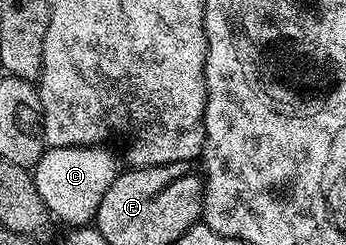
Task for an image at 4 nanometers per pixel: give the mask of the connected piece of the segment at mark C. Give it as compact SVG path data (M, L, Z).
M103 146L95 147L48 147L34 168L34 178L42 201L46 201L48 212L57 220L69 223L69 228L87 227L106 197L106 189L116 180L118 166L111 153Z

